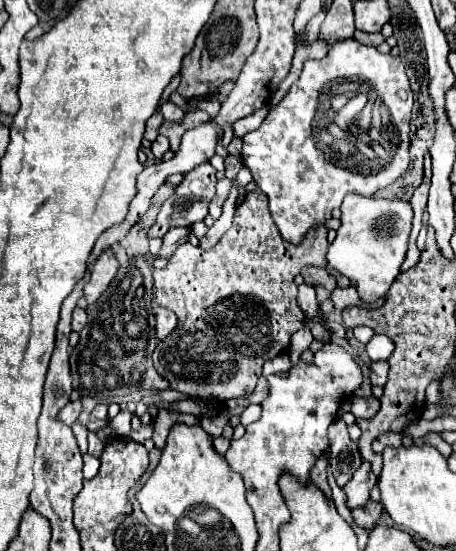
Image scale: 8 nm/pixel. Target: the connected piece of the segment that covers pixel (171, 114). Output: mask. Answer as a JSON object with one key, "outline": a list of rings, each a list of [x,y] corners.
{"outline":[[[171,100],[161,104],[161,114],[163,114],[165,120],[173,120],[173,122],[181,122],[183,116],[185,116],[185,112],[181,108],[177,108]]]}

